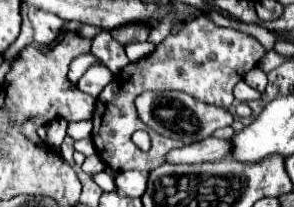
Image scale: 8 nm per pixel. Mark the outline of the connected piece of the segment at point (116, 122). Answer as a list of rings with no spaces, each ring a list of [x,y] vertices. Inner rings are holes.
[[[206,17],[188,21],[188,25],[184,25],[176,35],[168,35],[162,43],[158,43],[148,57],[136,63],[128,63],[114,79],[118,91],[114,91],[104,103],[96,103],[92,116],[92,141],[96,145],[98,155],[110,169],[118,173],[130,169],[150,173],[152,169],[160,167],[166,161],[168,151],[182,147],[182,143],[174,139],[164,139],[162,135],[146,127],[136,113],[134,99],[142,91],[184,91],[196,97],[198,101],[218,107],[230,107],[234,101],[234,85],[260,63],[264,53],[266,49],[246,33],[216,27],[208,23]],[[138,129],[144,129],[152,139],[152,147],[148,153],[140,151],[132,143],[132,133]]]

